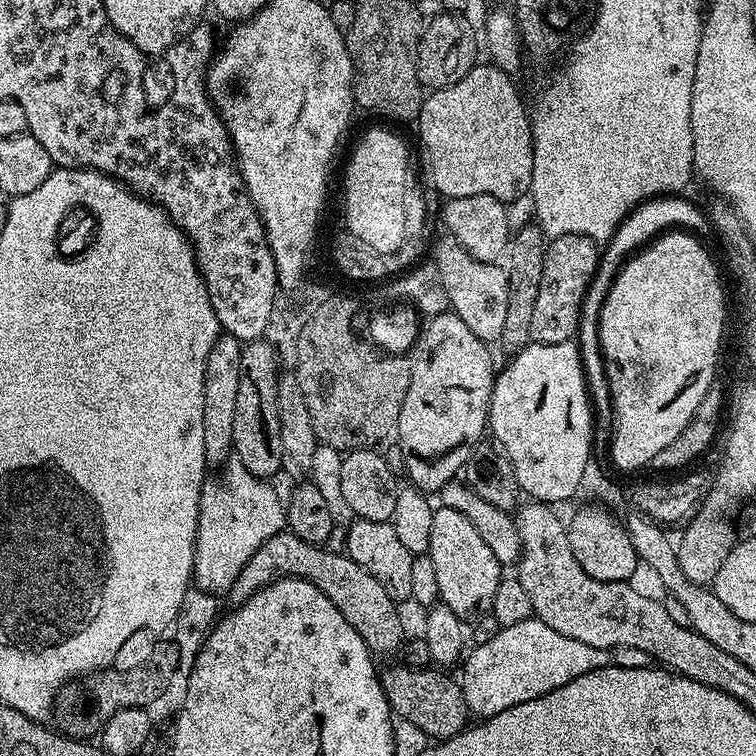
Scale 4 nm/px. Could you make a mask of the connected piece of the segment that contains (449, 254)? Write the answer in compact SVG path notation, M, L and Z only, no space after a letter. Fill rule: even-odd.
M441 234L438 238L435 237L430 248L431 254L430 263L438 270L438 278L442 280L442 286L448 295L449 309L455 312L458 318L462 318L462 322L466 322L466 326L470 326L470 330L474 330L474 334L478 334L478 338L482 338L486 342L499 341L506 321L506 308L509 305L507 271L503 267L500 269L499 263L487 264L478 258L474 258L453 236L447 234Z

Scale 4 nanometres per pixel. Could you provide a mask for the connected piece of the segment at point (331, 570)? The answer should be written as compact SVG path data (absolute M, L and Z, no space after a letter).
M287 530L272 535L242 568L242 573L228 588L226 598L235 606L249 600L260 588L277 579L277 576L301 576L322 589L334 602L334 606L338 606L346 622L354 627L373 655L394 653L400 646L397 603L364 567L358 566L345 553L336 554L326 549L310 544Z

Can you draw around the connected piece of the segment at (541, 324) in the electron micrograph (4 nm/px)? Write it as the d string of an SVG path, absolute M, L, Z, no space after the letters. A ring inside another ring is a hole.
M578 234L557 236L547 245L542 264L542 282L538 287L538 298L535 299L534 318L531 319L530 334L535 343L566 342L579 333L584 296L596 276L600 257L596 241Z

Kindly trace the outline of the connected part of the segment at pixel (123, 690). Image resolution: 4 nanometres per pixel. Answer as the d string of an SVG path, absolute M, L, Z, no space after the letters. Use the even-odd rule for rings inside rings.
M109 666L65 683L54 701L54 720L60 723L59 731L66 737L92 738L103 729L110 717L118 714L118 710L155 705L152 692L156 692L152 676L144 676L144 672L137 669L120 672L116 667Z

